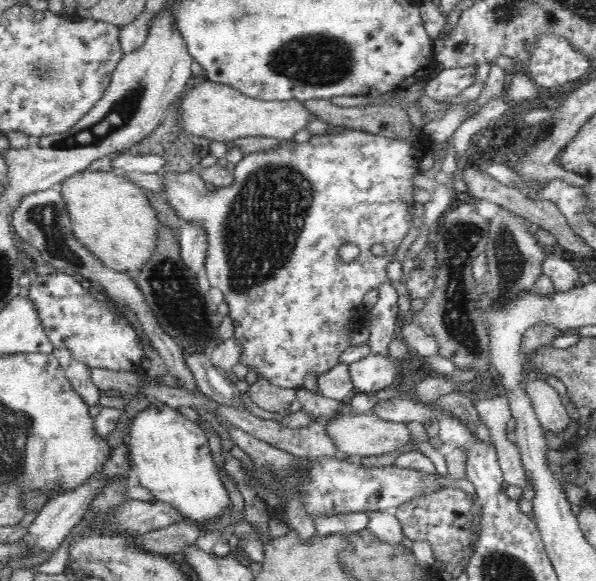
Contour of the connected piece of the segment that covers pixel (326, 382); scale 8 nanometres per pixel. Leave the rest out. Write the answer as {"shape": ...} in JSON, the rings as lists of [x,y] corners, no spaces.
{"shape":[[[339,363],[329,372],[318,376],[318,392],[325,398],[342,401],[347,395],[355,391],[352,378],[350,378],[350,365]]]}

